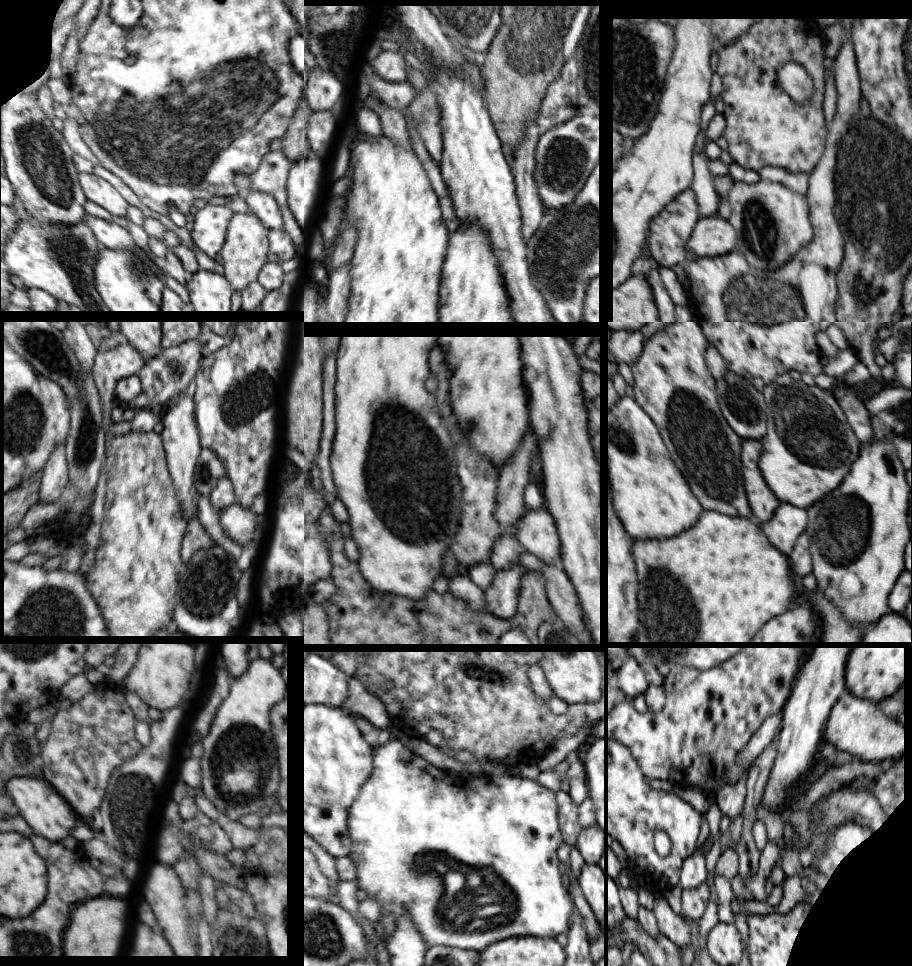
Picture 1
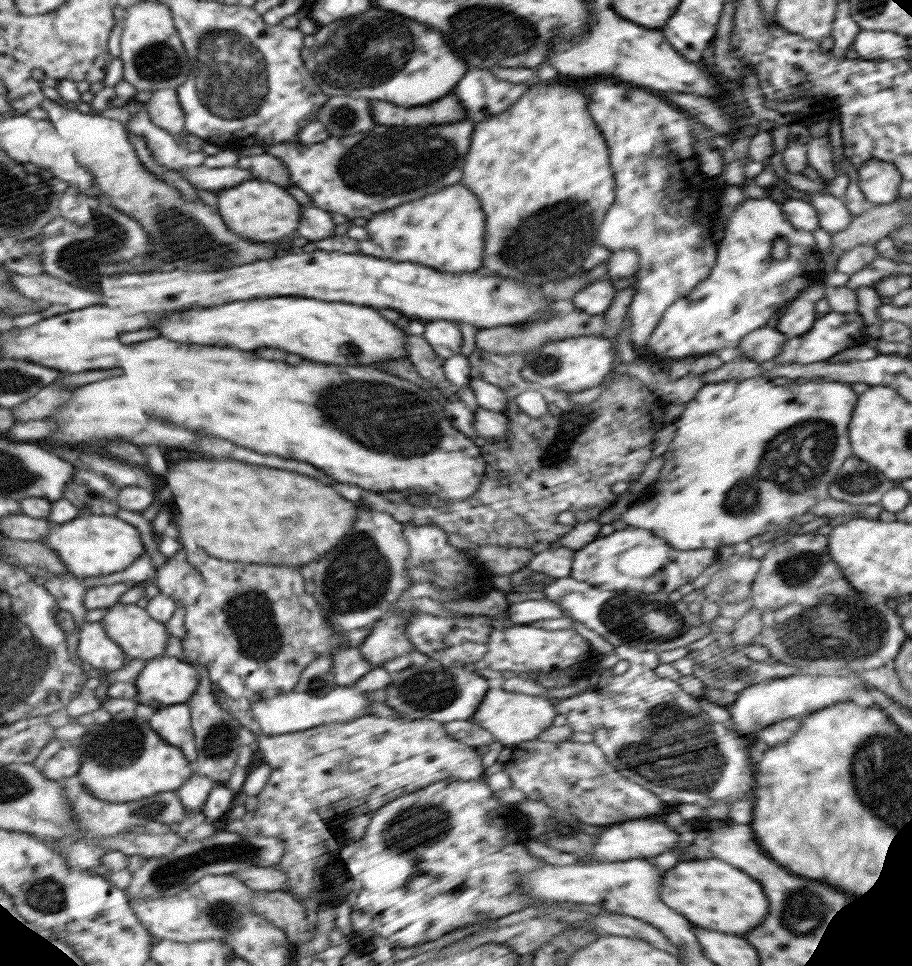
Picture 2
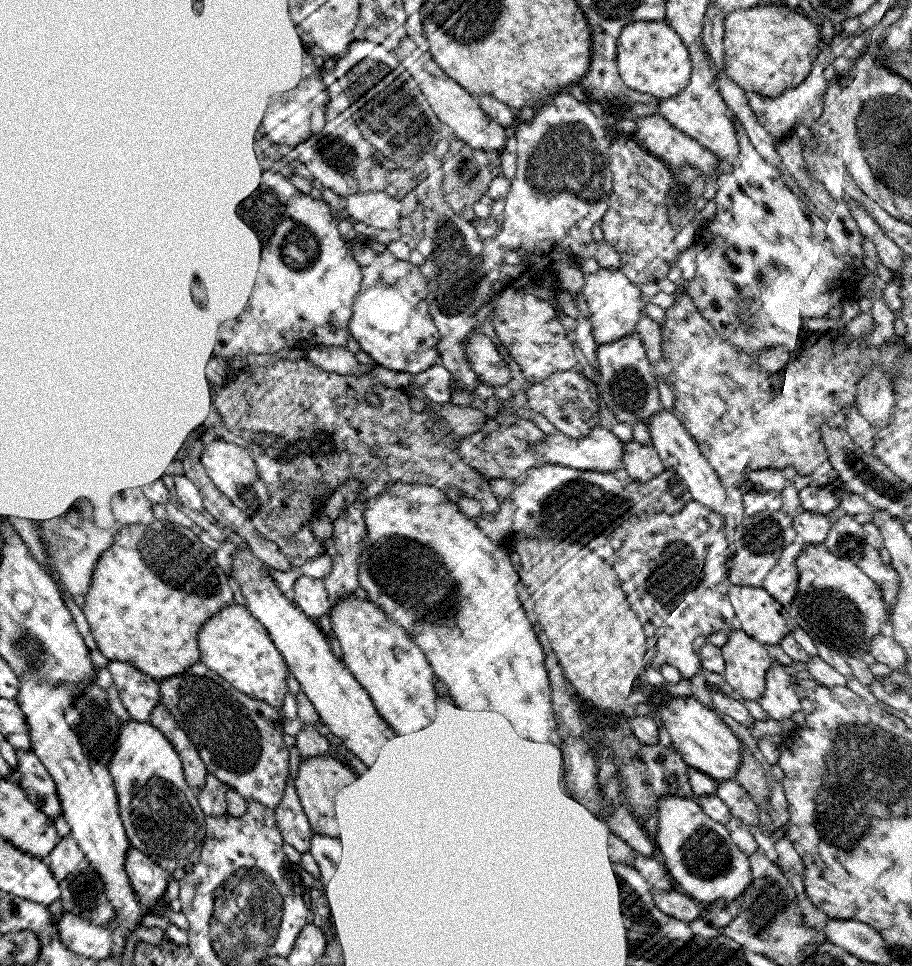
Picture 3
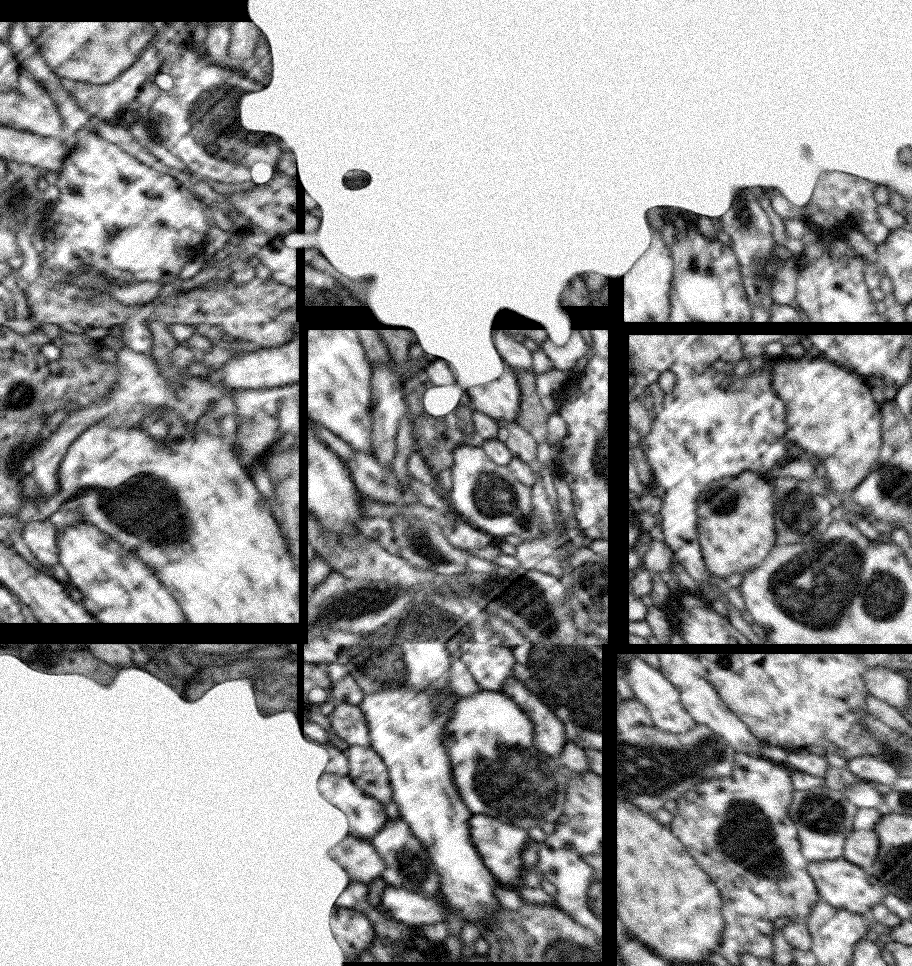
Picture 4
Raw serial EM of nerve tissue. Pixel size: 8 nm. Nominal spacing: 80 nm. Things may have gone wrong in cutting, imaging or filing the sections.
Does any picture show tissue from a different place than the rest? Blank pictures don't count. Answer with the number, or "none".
none

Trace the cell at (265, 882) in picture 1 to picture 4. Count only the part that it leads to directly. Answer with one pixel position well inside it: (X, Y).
(898, 486)

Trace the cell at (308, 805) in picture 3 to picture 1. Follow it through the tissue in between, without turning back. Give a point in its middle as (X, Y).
(629, 318)

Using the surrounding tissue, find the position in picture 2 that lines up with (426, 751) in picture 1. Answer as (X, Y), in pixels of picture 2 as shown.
(632, 494)

